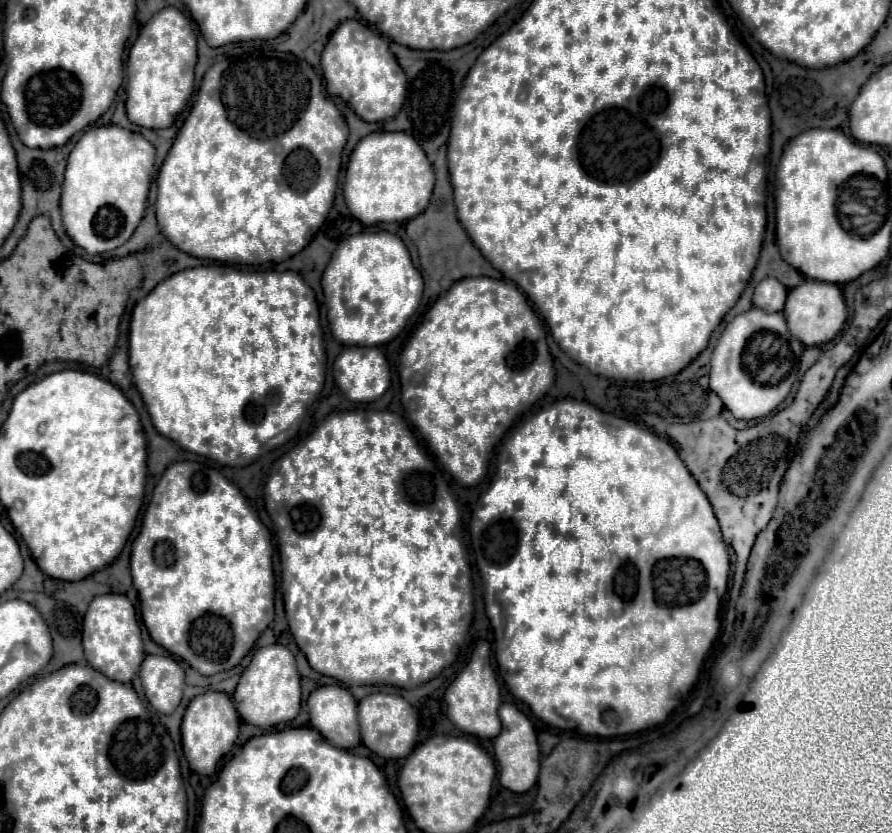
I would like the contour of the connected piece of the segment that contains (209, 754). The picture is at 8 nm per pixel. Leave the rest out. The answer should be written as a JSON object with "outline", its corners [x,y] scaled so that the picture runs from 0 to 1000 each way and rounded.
{"outline":[[[230,831],[212,843],[203,869],[203,886],[205,886],[205,903],[214,924],[219,924],[225,932],[237,932],[243,924],[246,912],[261,898],[266,884],[268,884],[268,860],[254,833]]]}

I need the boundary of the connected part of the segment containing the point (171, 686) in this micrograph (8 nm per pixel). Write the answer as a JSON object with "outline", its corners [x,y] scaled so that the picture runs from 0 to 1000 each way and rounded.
{"outline":[[[163,788],[156,812],[167,845],[180,857],[194,857],[205,836],[205,802],[189,788]]]}

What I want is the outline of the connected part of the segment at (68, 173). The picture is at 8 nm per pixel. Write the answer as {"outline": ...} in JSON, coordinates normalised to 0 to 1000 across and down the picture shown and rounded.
{"outline":[[[129,149],[98,156],[77,185],[68,230],[71,271],[77,286],[100,305],[140,293],[163,257],[172,199],[174,175],[158,161]]]}

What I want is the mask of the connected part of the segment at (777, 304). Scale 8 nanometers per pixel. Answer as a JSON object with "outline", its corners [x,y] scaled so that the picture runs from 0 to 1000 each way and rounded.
{"outline":[[[855,334],[844,353],[844,367],[858,375],[878,372],[880,360],[882,360],[882,346],[871,334]]]}

